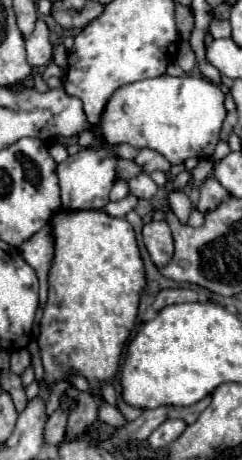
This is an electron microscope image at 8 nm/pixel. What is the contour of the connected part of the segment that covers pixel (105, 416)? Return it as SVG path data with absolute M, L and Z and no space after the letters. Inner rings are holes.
M103 403L99 407L99 419L105 421L107 425L111 425L111 427L121 427L121 425L127 423L127 419L121 415L121 411L117 407L109 405L109 403Z

